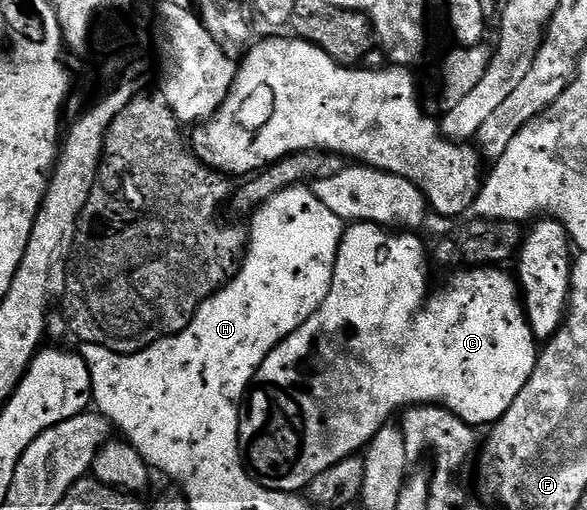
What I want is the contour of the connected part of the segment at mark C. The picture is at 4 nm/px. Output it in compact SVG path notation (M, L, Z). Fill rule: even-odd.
M358 222L352 223L350 227L344 231L343 240L339 243L339 249L337 250L337 262L335 263L335 273L333 274L333 282L331 283L331 289L329 294L325 298L325 302L310 316L309 319L293 334L289 334L276 346L276 348L270 352L265 358L265 362L261 362L261 366L255 371L255 379L245 397L245 407L242 409L239 418L239 442L245 449L245 460L249 465L250 471L253 473L256 480L263 485L264 488L269 488L273 492L289 492L292 494L299 494L306 489L308 484L313 482L313 478L317 478L319 474L329 470L331 466L337 462L341 462L345 458L362 453L366 449L367 445L371 443L371 439L375 437L379 431L382 430L384 424L388 423L392 419L391 415L395 411L398 413L400 410L406 409L408 406L414 406L417 404L434 404L436 406L442 406L448 408L453 415L457 418L464 420L468 426L475 426L475 424L487 424L486 426L494 425L496 420L499 420L504 414L507 413L509 408L513 406L513 402L525 385L529 382L529 378L533 374L535 364L539 360L540 349L537 347L537 341L535 335L531 333L531 323L527 321L527 317L523 311L523 301L521 299L521 289L514 279L511 280L505 273L499 272L498 267L495 266L475 266L470 270L459 270L454 273L455 276L447 285L444 286L440 292L435 292L427 300L427 256L429 260L429 252L423 249L423 244L418 240L418 235L415 234L399 234L403 236L394 236L394 231L388 230L386 227L378 224L360 224Z

